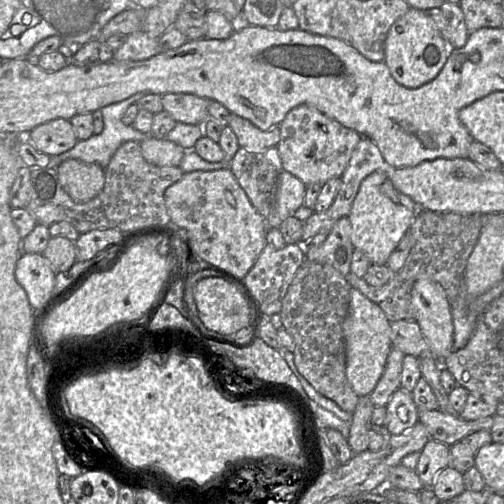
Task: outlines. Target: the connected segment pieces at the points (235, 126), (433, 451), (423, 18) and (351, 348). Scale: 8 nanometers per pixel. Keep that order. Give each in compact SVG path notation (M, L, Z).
M231 113L228 126L236 134L240 147L255 152L277 147L280 141L280 124L268 131L262 131L249 120Z
M431 439L420 452L415 471L425 488L431 488L438 473L450 465L450 447Z
M410 8L402 17L390 27L385 39L384 62L397 83L406 88L418 88L437 77L453 50L452 45L446 41L435 23L423 10Z
M357 289L350 292L350 305L343 322L346 345L346 377L354 392L360 397L370 395L385 369L392 349L391 326L383 310Z

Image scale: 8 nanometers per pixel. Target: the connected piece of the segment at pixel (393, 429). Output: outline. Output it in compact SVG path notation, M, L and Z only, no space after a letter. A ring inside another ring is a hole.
M399 388L386 405L385 430L388 435L401 435L418 422L418 408L412 393Z

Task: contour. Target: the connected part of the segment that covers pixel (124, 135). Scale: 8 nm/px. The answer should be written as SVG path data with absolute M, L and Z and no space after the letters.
M139 92L131 97L101 109L104 119L104 129L100 134L93 134L87 140L78 140L76 145L67 152L51 157L51 165L58 167L67 159L76 159L86 163L95 163L103 169L107 167L117 149L127 141L142 142L150 134L125 125L122 121L128 107L150 92Z

